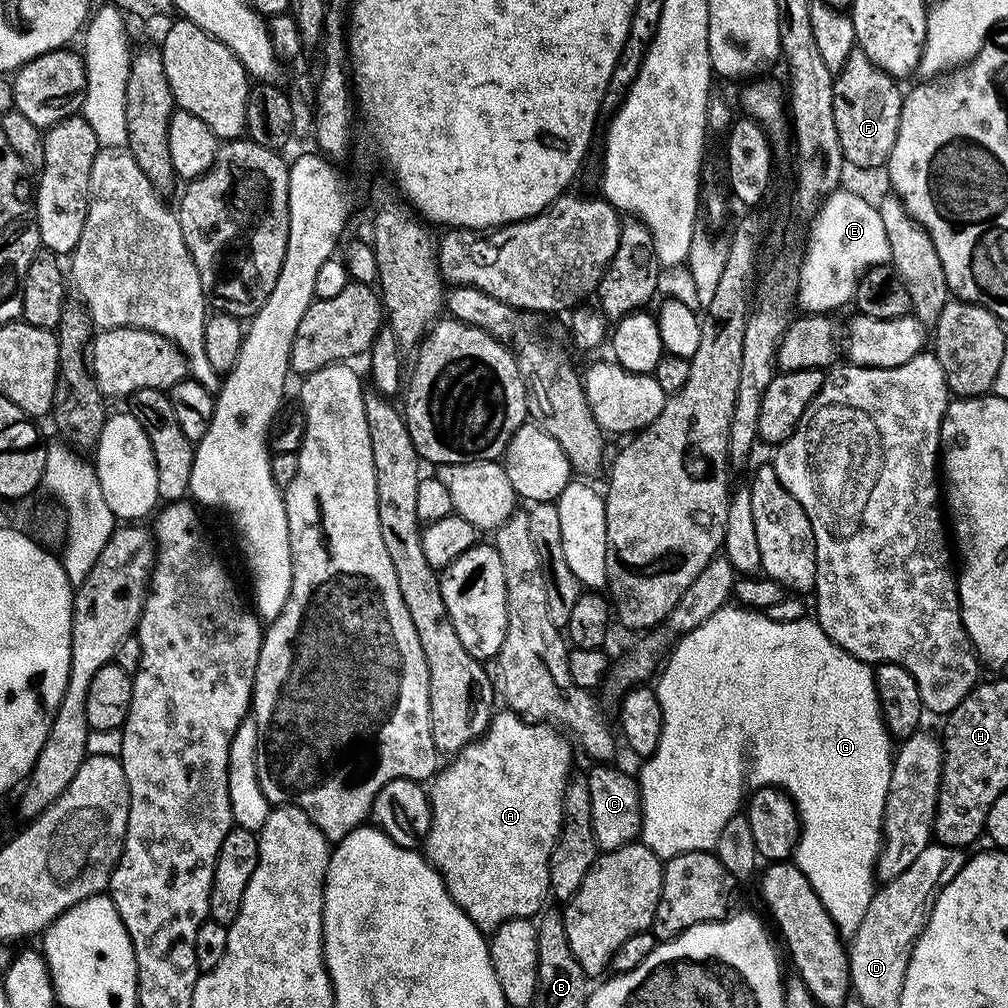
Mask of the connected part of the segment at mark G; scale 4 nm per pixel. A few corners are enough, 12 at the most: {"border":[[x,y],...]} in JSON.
{"border":[[811,619],[671,645],[639,839],[715,849],[744,771],[800,815],[841,937],[872,901],[894,740]]}

